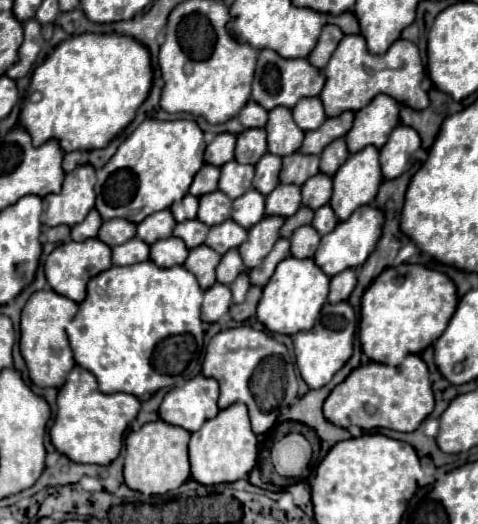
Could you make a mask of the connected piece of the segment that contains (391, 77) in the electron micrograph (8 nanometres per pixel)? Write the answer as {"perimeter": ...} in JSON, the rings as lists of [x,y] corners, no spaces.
{"perimeter":[[[345,35],[331,55],[327,67],[323,69],[327,81],[319,97],[325,105],[327,115],[339,115],[341,111],[359,111],[361,107],[365,107],[365,103],[369,103],[369,99],[373,99],[373,95],[379,93],[393,95],[393,99],[397,99],[399,103],[421,111],[429,107],[429,97],[421,87],[423,71],[425,69],[419,57],[419,49],[407,39],[397,39],[397,43],[393,43],[387,53],[373,55],[367,51],[363,35]]]}

